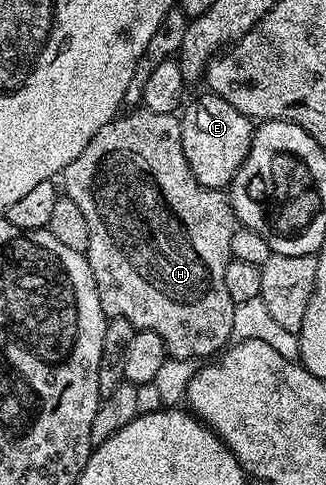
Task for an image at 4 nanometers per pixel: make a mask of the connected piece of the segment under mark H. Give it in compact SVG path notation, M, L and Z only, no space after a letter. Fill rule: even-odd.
M135 108L127 113L131 114L120 113L112 118L109 124L102 126L97 132L97 136L93 136L93 140L89 140L89 144L85 144L85 152L81 152L81 156L77 156L77 160L73 160L73 164L65 167L61 175L61 190L66 198L73 200L73 204L77 204L77 208L81 208L81 212L85 216L89 228L87 263L95 277L97 296L101 300L101 308L107 317L129 320L129 324L133 324L136 330L157 332L157 336L161 336L161 340L165 340L165 348L170 357L207 360L218 355L233 338L231 330L237 304L233 300L229 300L229 292L225 289L225 268L232 260L233 232L237 228L231 200L223 190L205 188L193 176L189 162L185 160L185 152L181 148L181 124L175 114L149 112L142 108Z

